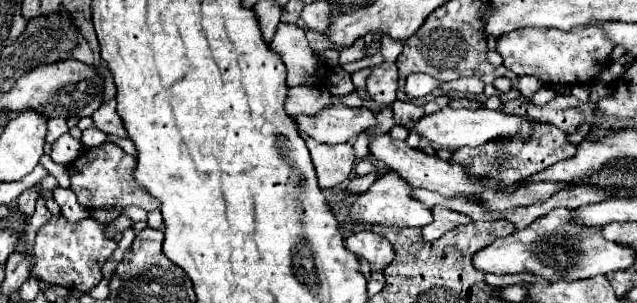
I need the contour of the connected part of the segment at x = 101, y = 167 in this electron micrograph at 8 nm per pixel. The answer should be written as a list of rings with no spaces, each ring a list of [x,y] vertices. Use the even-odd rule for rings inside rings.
[[[115,143],[83,149],[83,153],[67,167],[71,177],[71,189],[85,209],[109,209],[109,207],[131,207],[131,205],[143,207],[145,211],[159,209],[161,205],[157,203],[157,199],[153,199],[143,187],[135,183],[133,179],[135,165],[137,161]]]

